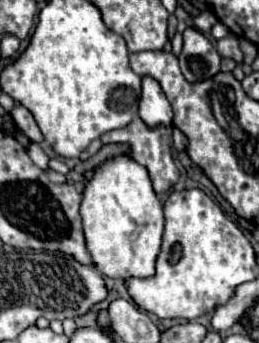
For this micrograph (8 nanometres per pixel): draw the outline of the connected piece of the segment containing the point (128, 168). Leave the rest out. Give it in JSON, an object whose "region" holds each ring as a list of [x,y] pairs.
{"region":[[[118,155],[102,163],[86,183],[80,217],[84,225],[86,249],[94,267],[112,279],[154,277],[156,257],[162,245],[164,213],[148,171],[134,159]]]}

